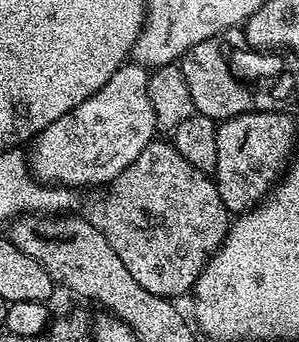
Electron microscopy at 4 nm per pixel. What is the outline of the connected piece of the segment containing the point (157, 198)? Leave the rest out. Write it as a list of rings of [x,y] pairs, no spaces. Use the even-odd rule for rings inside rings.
[[[161,138],[151,140],[140,158],[132,162],[116,179],[108,185],[110,193],[106,196],[106,224],[104,231],[112,250],[116,250],[120,262],[128,266],[132,278],[148,290],[167,298],[179,298],[191,291],[200,278],[204,266],[222,245],[222,239],[231,226],[232,216],[220,198],[217,183],[207,173],[196,170],[173,146]]]

